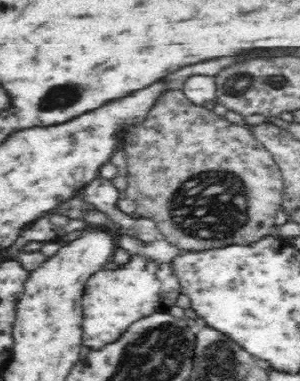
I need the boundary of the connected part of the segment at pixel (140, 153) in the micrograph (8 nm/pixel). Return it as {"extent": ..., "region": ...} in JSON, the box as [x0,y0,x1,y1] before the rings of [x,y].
{"extent":[123,90,284,251],"region":[[[173,90],[167,92],[159,104],[155,104],[151,118],[147,118],[139,130],[131,130],[125,136],[123,152],[128,188],[124,197],[134,200],[134,214],[153,220],[160,237],[172,245],[187,251],[200,251],[229,246],[231,243],[250,244],[264,236],[277,234],[274,219],[283,208],[284,178],[269,150],[255,138],[248,126],[233,124],[215,114],[213,109],[192,103],[185,98],[183,90]]]}

